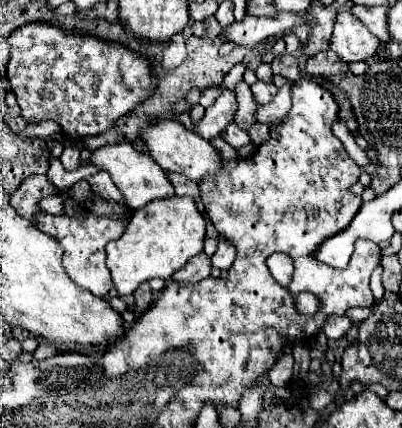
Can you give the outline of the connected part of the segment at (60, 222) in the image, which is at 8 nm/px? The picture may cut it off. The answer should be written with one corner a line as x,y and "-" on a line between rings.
45,212
33,214
31,224
37,226
41,232
61,240
65,252
63,252
63,268
67,270
67,274
73,278
73,282
77,282
81,288
89,290
95,296
105,296
113,282
111,282
111,274
109,268
105,264
105,244
111,240
117,240
127,224
129,224
129,212
123,218
115,218
115,216
99,216
95,212
83,212
79,216
69,216
69,214
61,214
61,216
51,216

